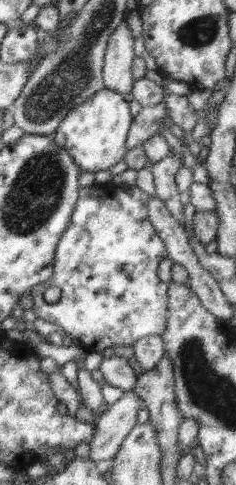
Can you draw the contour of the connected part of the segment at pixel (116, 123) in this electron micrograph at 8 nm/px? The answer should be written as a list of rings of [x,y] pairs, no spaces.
[[[100,90],[65,114],[55,134],[52,134],[53,141],[68,151],[78,169],[94,174],[109,170],[124,159],[127,134],[133,118],[130,104],[124,96],[112,90]]]

